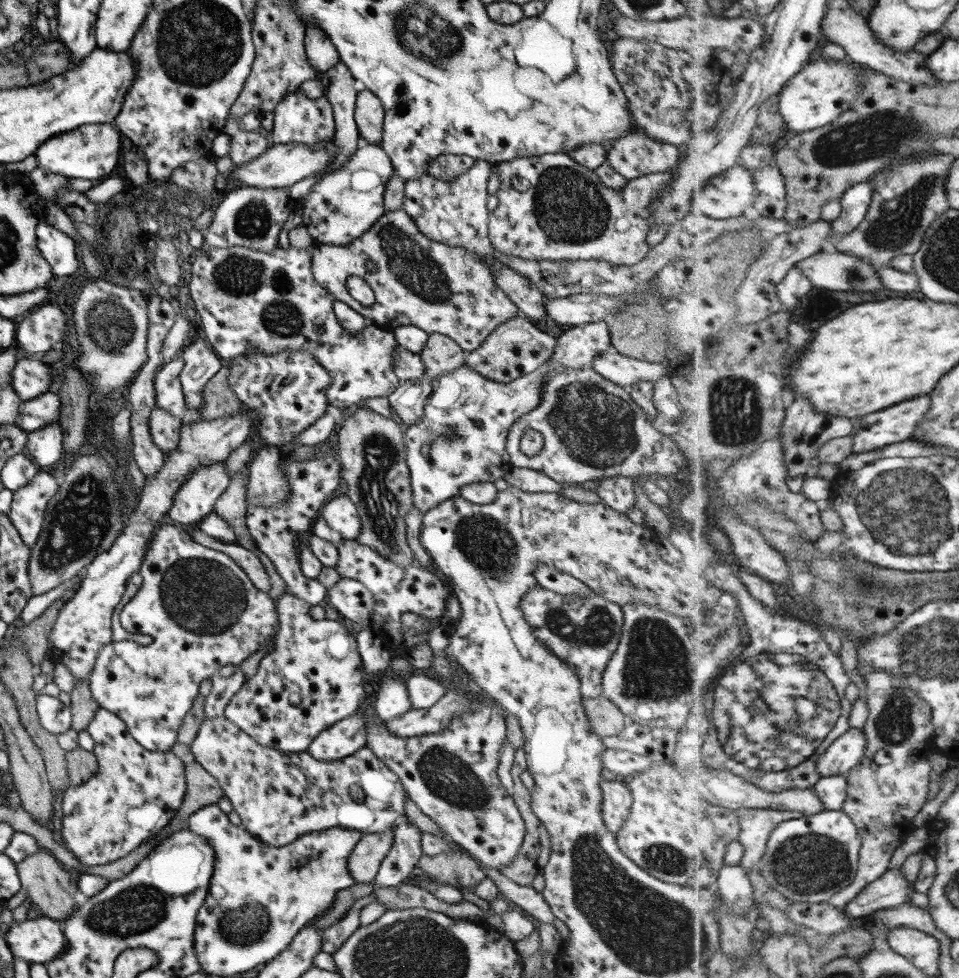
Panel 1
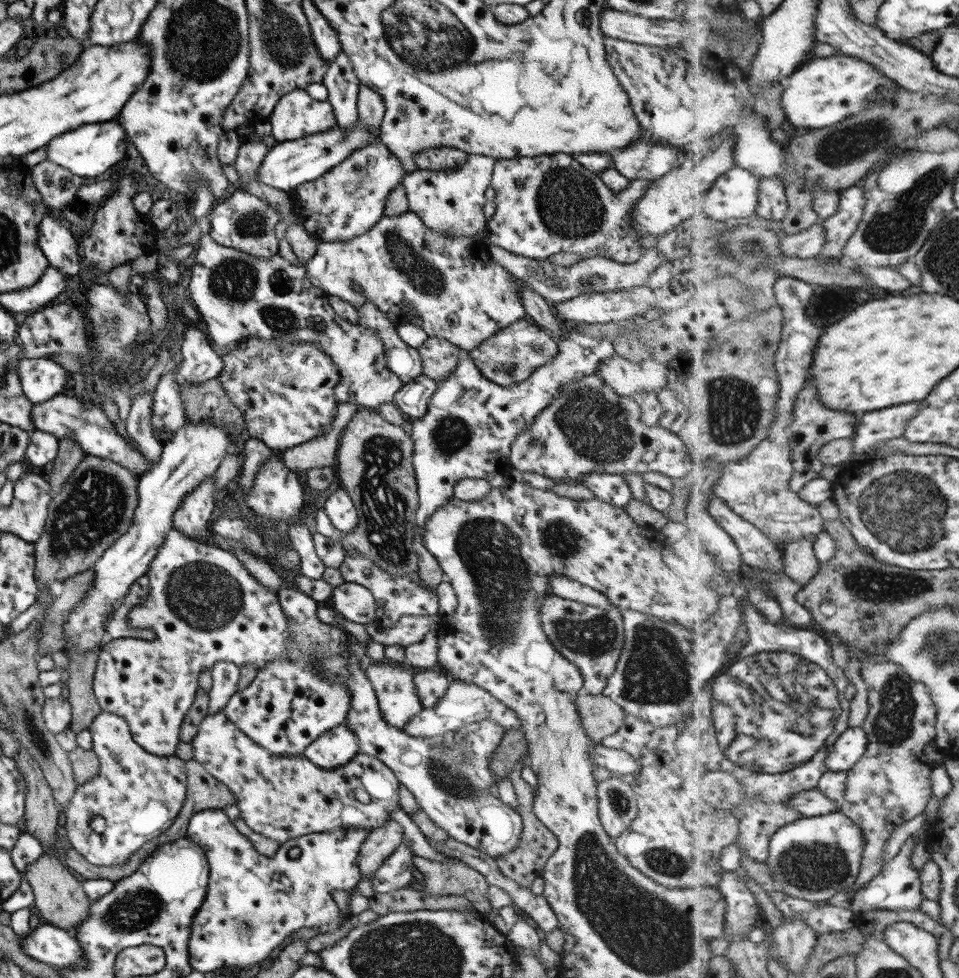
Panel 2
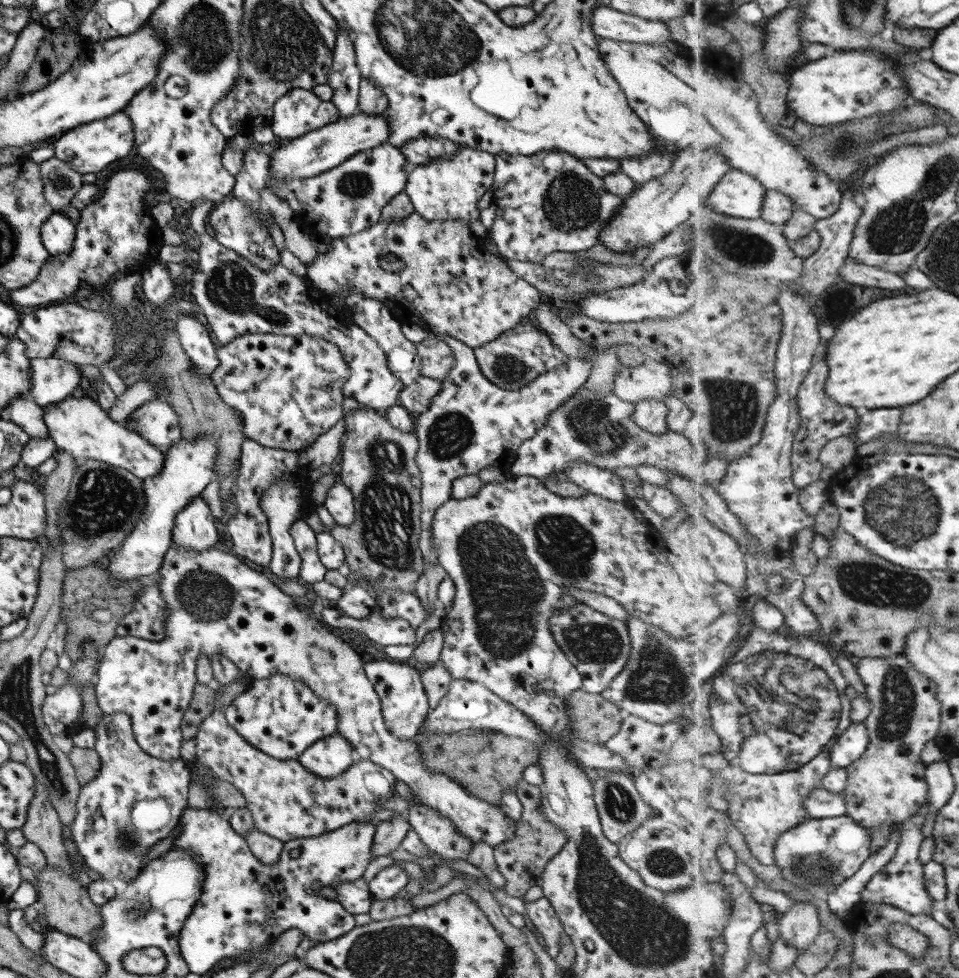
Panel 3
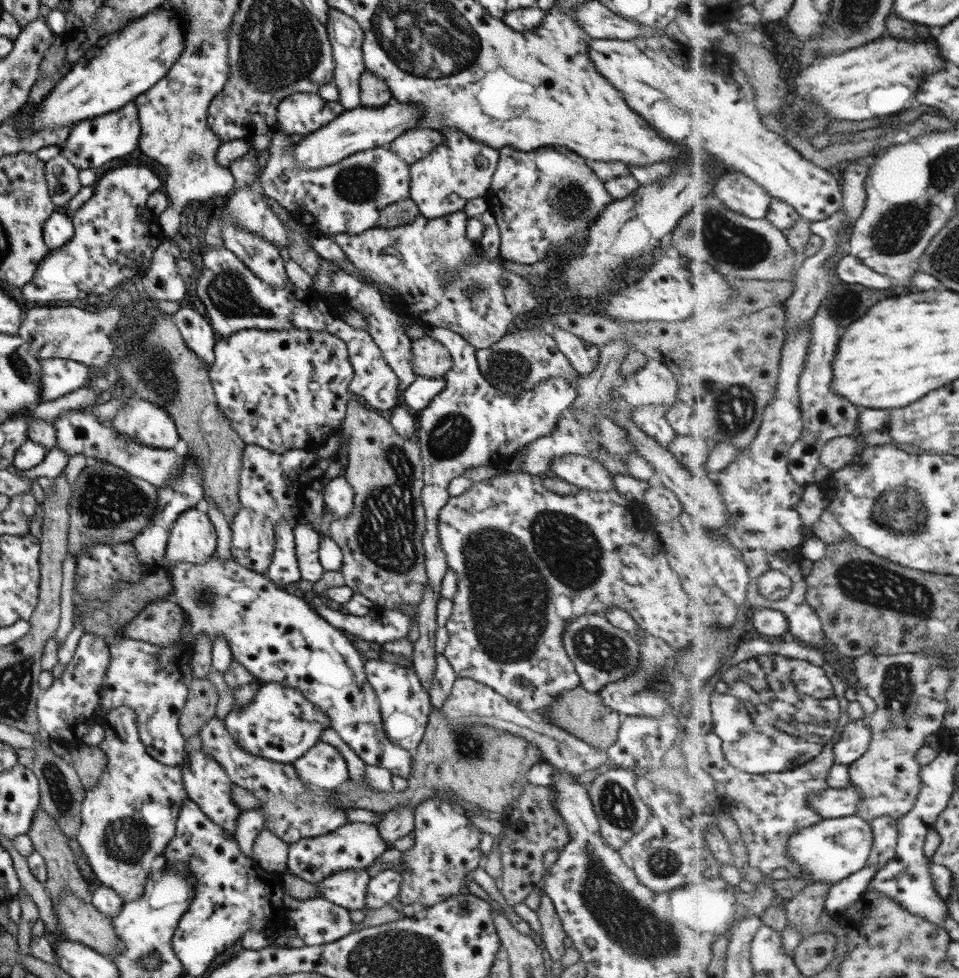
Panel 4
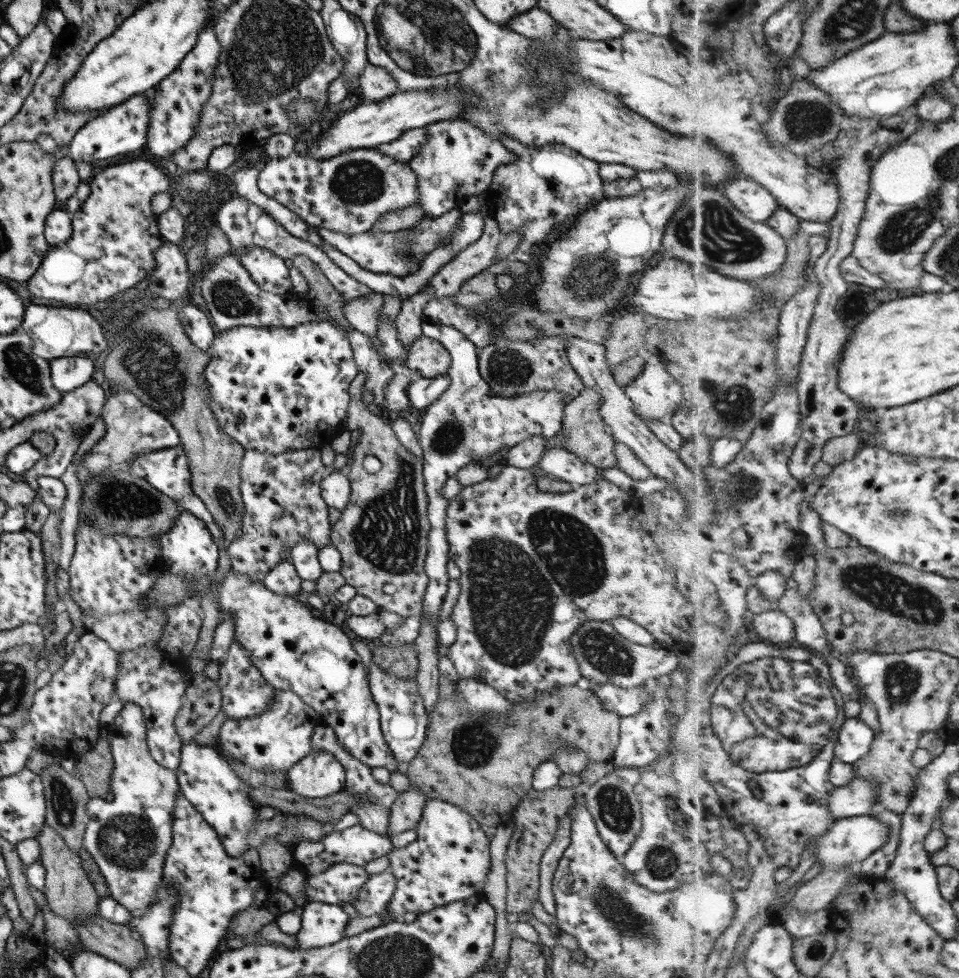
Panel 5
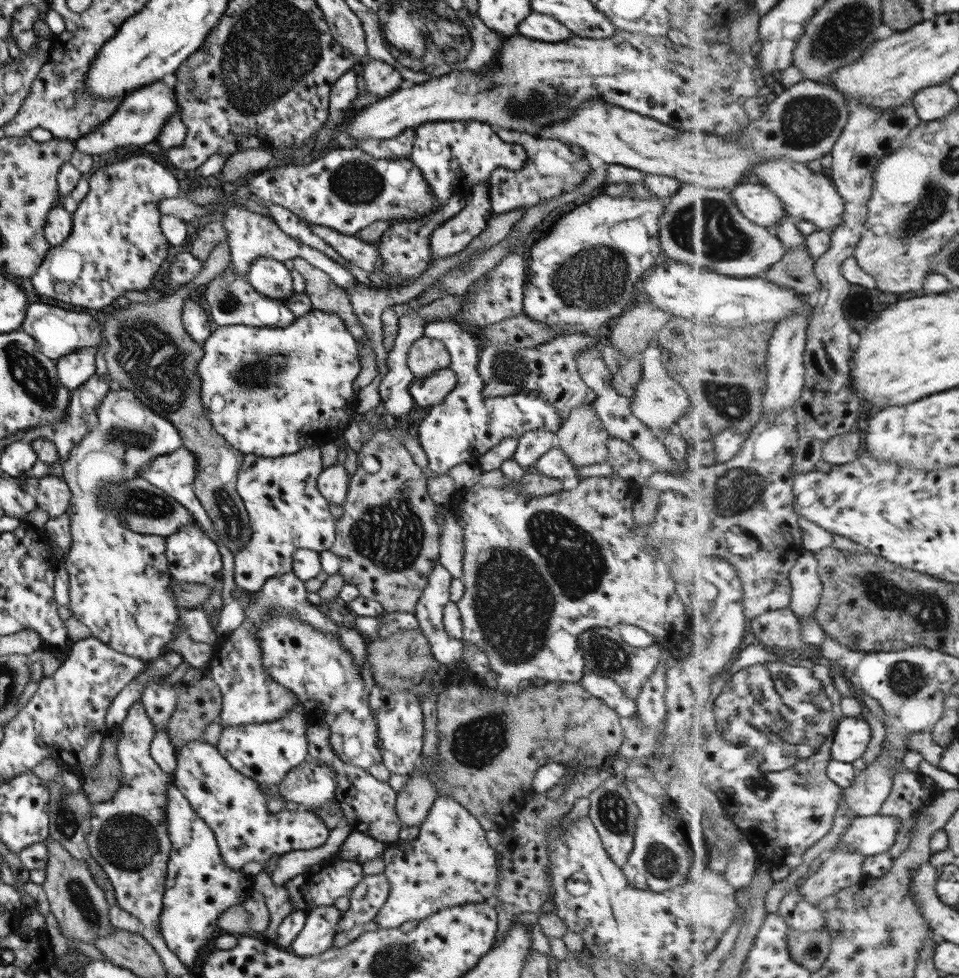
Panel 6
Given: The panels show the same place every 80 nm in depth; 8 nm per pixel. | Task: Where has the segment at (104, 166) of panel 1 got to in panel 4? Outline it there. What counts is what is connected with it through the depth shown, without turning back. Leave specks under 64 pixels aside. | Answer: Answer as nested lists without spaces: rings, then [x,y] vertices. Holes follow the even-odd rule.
[[[133,101],[126,102],[120,109],[79,121],[69,131],[63,146],[59,148],[59,154],[77,169],[99,168],[101,164],[122,158],[123,155],[133,152],[138,148],[140,137],[140,124],[137,109]]]

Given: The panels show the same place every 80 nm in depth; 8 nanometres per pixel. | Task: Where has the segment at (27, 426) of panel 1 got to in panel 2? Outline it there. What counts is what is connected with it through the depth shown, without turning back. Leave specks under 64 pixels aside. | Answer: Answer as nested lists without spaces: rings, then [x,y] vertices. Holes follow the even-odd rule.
[[[71,392],[58,394],[46,402],[32,404],[31,418],[35,431],[51,434],[57,440],[70,434],[84,455],[90,454],[97,458],[112,460],[115,464],[130,470],[137,477],[152,467],[138,451],[135,442],[127,443],[123,436],[115,430],[114,423],[107,419],[101,408],[88,401],[83,401],[81,404],[79,399],[71,396]]]

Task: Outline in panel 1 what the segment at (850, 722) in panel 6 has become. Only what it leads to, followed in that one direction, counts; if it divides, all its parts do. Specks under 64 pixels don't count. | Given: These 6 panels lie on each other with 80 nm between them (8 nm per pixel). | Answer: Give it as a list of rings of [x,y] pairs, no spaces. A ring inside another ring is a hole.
[[[851,728],[835,741],[817,761],[821,777],[846,775],[855,769],[865,757],[867,738],[864,730]]]

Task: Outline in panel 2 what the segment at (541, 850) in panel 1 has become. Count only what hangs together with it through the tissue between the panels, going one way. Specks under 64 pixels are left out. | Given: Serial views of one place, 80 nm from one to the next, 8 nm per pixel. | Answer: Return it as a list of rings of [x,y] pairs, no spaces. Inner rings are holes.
[[[526,758],[519,759],[519,761],[517,761],[517,765],[515,765],[515,767],[511,769],[511,773],[509,773],[513,792],[515,793],[515,798],[518,802],[517,812],[522,823],[521,836],[519,836],[519,841],[517,841],[513,850],[510,850],[507,854],[498,856],[494,860],[500,872],[503,873],[503,876],[513,880],[513,882],[521,888],[529,888],[535,878],[540,876],[545,861],[549,858],[549,856],[551,856],[551,854],[553,854],[553,852],[555,852],[558,845],[558,841],[555,840],[555,836],[551,834],[551,832],[549,832],[549,830],[547,830],[547,828],[543,826],[539,820],[537,820],[538,818],[532,811],[534,787],[529,786],[520,777],[521,768],[523,768],[526,763]]]

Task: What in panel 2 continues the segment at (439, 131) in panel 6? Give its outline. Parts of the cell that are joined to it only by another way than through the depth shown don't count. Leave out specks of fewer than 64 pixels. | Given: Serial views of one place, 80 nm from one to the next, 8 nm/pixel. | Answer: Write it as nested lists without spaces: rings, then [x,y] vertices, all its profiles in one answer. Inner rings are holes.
[[[467,155],[465,162],[454,169],[417,169],[405,173],[401,179],[406,199],[407,210],[413,212],[425,228],[437,234],[463,236],[476,241],[486,232],[487,218],[483,215],[486,203],[483,194],[490,186],[494,159],[483,155]]]

